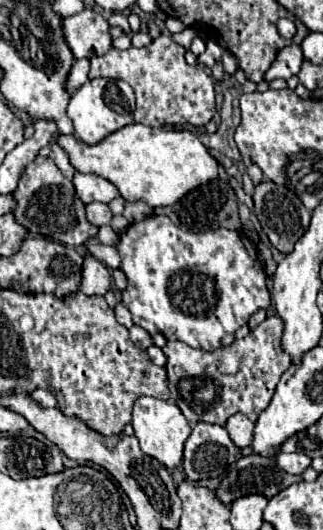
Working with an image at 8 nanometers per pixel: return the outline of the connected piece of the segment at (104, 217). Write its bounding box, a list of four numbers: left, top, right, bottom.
[87,203,111,227]

